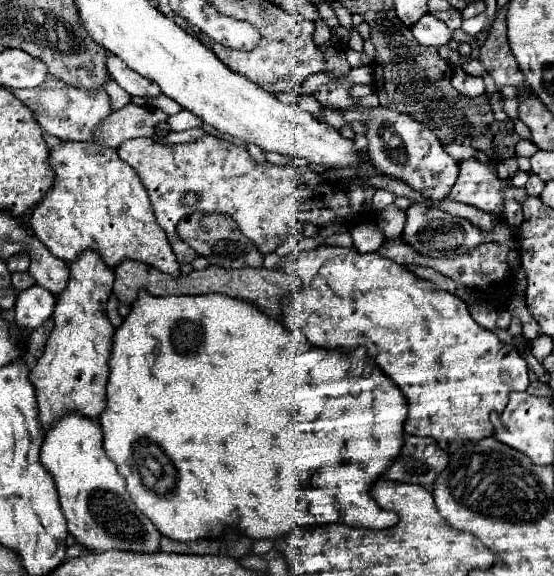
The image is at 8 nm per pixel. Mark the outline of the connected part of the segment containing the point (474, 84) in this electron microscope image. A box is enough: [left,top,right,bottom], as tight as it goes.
[452,68,484,98]

